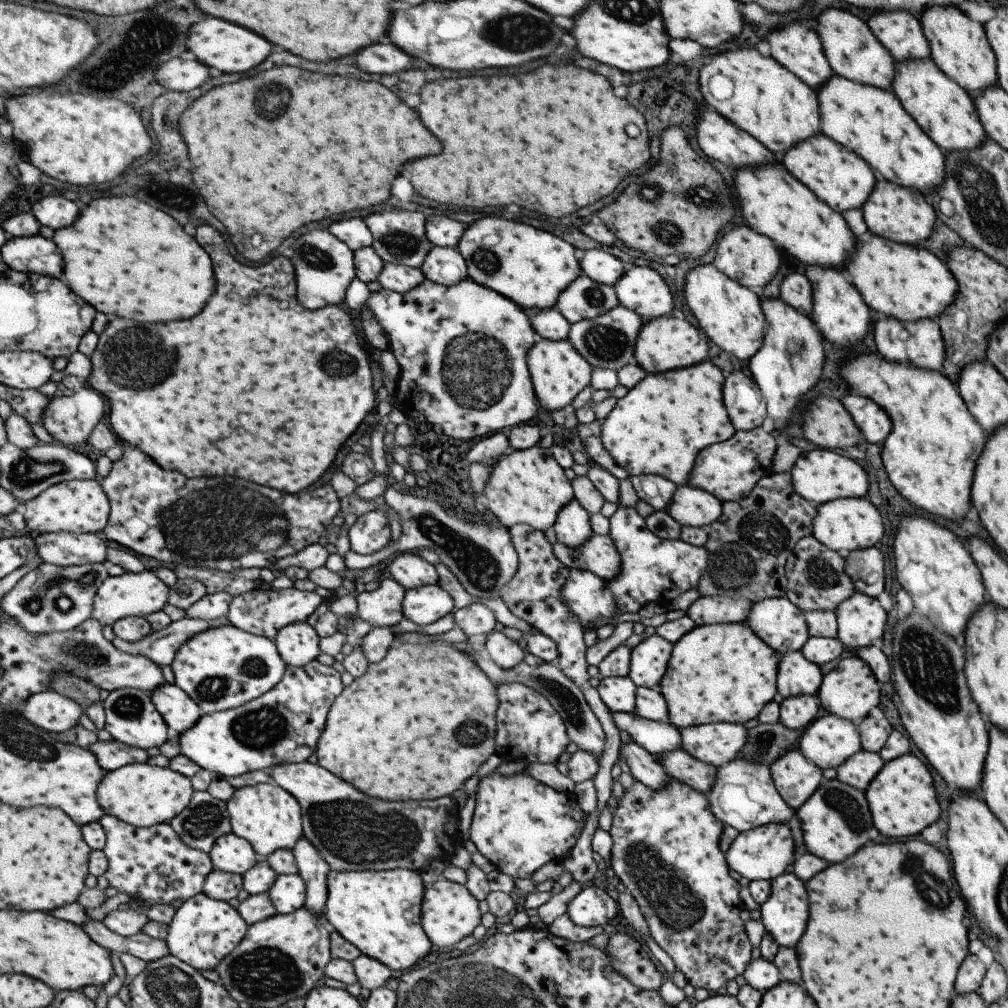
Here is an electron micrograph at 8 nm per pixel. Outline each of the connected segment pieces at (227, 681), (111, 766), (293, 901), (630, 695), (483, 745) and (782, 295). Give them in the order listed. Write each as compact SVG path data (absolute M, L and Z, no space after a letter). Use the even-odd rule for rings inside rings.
M229 623L188 640L179 649L171 667L175 683L208 715L242 707L263 696L282 682L289 665L270 637L254 635Z
M117 740L97 741L87 746L91 752L98 756L99 764L105 772L113 772L115 769L133 763L146 763L149 754L145 749L134 747Z
M299 873L279 875L268 892L279 913L286 915L306 906L308 886Z
M628 676L599 678L596 687L605 709L611 713L633 713L636 686Z
M395 639L386 650L385 656L379 662L368 663L366 671L361 676L354 678L347 688L343 687L343 696L339 696L339 700L335 700L333 703L328 714L328 723L316 750L318 763L335 773L335 776L354 785L359 792L381 798L381 800L418 801L450 796L451 792L462 787L465 780L473 775L477 768L494 752L495 711L498 703L495 686L496 684L493 684L481 672L471 657L447 643L437 642L424 646L397 642Z
M800 270L784 276L778 297L805 316L812 311L812 288L809 279Z

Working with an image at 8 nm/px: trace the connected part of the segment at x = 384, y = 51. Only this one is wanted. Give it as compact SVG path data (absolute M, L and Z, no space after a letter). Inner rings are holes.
M381 42L373 44L373 48L363 48L363 52L359 52L359 56L355 56L353 60L359 70L375 74L404 71L412 67L410 62L414 61L394 44L381 44Z

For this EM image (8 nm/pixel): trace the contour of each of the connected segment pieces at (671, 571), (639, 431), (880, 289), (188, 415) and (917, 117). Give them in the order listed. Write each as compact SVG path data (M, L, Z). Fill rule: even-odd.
M617 504L617 509L608 518L608 534L620 556L618 574L604 583L614 600L617 614L636 617L637 611L649 604L666 605L685 590L696 588L699 577L707 566L707 551L681 539L661 540L651 534L634 508Z
M708 358L690 367L646 374L602 419L603 448L629 476L654 474L685 485L698 452L735 432L721 400L723 382L721 370Z
M871 234L867 242L857 242L855 252L847 260L851 284L857 288L863 302L877 312L877 316L909 320L936 318L948 307L958 286L946 263L927 249L908 244L895 244L881 236Z
M199 226L195 238L199 240L199 244L203 244L203 248L207 248L207 252L211 252L211 256L215 256L215 272L219 272L219 292L215 292L215 296L211 298L211 304L207 304L205 312L195 316L195 320L179 320L171 324L141 324L127 318L111 317L109 324L100 334L99 348L90 356L94 374L90 376L88 384L110 401L110 425L119 440L123 444L137 447L151 455L153 460L168 471L177 470L189 478L199 478L199 476L209 478L209 476L225 476L225 474L239 476L239 478L245 476L245 480L265 484L281 492L305 491L325 476L325 472L335 462L337 448L349 438L349 434L353 434L353 430L359 426L365 414L373 408L373 400L375 400L371 390L373 378L371 378L367 354L357 344L355 326L349 314L341 310L339 306L326 305L323 308L311 310L298 299L297 270L289 258L281 256L281 258L273 258L271 262L263 266L249 266L239 262L231 254L219 230L211 226Z
M930 58L895 62L889 90L897 97L903 110L943 152L971 150L986 138L970 96L944 75Z

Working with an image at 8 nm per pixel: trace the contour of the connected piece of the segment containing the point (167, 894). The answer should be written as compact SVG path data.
M107 814L100 821L108 836L106 847L103 850L109 859L109 868L105 878L109 885L116 888L118 892L126 892L136 901L148 902L150 906L171 904L175 900L185 902L204 892L206 878L215 869L212 857L186 845L170 822L152 827L136 827L119 817Z

